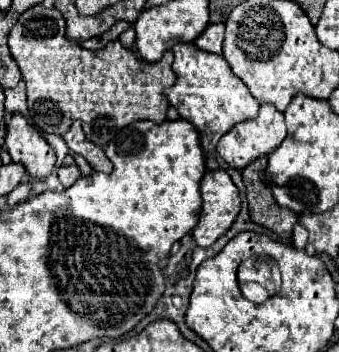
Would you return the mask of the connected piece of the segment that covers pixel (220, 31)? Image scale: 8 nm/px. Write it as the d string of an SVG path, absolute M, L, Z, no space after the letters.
M209 24L207 30L195 40L195 46L201 48L201 50L205 50L205 52L221 54L223 34L225 34L225 24Z

